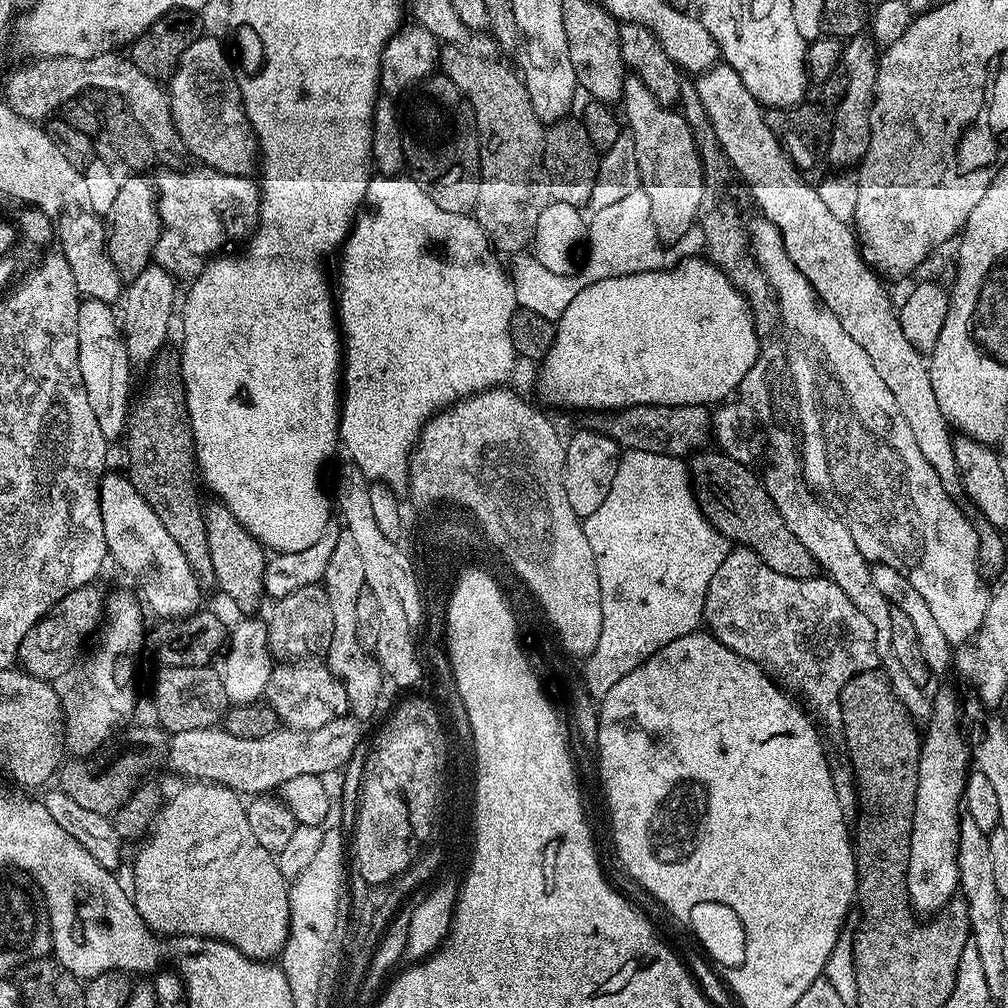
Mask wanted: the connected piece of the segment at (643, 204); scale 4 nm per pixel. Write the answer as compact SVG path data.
M642 190L619 199L605 208L597 208L586 224L586 249L588 257L584 260L584 269L580 273L563 276L554 274L538 262L534 254L520 254L510 264L510 275L516 302L520 308L529 308L542 318L559 320L560 316L574 302L574 294L581 292L587 284L602 282L606 278L618 278L643 272L662 272L665 268L674 268L688 256L698 256L705 251L706 234L703 227L693 226L681 236L675 237L673 248L663 248L661 233L656 227L650 198Z

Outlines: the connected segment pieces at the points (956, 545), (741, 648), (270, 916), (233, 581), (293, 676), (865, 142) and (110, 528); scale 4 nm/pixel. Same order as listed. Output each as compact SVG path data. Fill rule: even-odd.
M758 218L753 224L751 221L750 239L752 252L776 296L782 328L788 335L786 373L792 379L792 392L800 407L798 432L802 437L805 480L842 518L860 553L870 562L885 564L902 573L910 586L922 594L942 634L946 634L953 646L968 643L982 626L990 599L990 588L980 577L982 561L977 525L972 525L971 518L956 505L938 474L934 474L934 466L926 462L910 426L906 426L906 418L902 418L902 410L898 410L898 402L894 402L894 394L890 394L886 382L874 370L874 362L870 362L866 350L842 330L842 322L821 305L808 279L790 262L780 231L768 219Z
M743 546L733 547L729 551L722 566L718 566L718 574L714 574L710 580L703 623L707 631L727 648L754 661L773 680L791 689L821 725L824 723L834 730L840 728L842 686L846 686L846 682L858 674L873 671L879 665L876 663L882 660L881 653L876 651L876 631L874 626L870 626L870 618L866 618L866 614L862 614L862 610L858 610L858 606L854 606L846 594L842 594L834 581L827 578L799 580L783 576L770 570L757 552Z
M185 784L188 784L185 788L178 789L169 800L167 797L163 801L155 822L136 852L130 888L138 914L157 934L213 936L215 940L242 950L242 954L252 960L271 961L279 957L288 941L290 902L289 885L278 870L275 855L264 849L250 831L241 793L221 784Z
M212 502L212 505L203 509L204 525L206 526L206 538L210 546L210 566L214 566L216 575L214 584L218 586L234 603L240 608L252 608L264 596L264 566L266 563L266 552L259 540L252 537L252 533L230 514L230 510L224 504Z
M280 662L273 667L266 704L276 711L277 719L287 727L312 731L326 726L338 713L347 711L350 705L344 683L328 669L327 663L304 663L308 662Z
M860 42L847 43L842 50L842 72L844 68L844 80L848 85L844 88L844 97L840 100L840 105L836 108L836 116L831 117L832 121L832 141L830 142L830 154L828 163L833 169L848 170L859 165L863 160L866 150L870 150L870 118L872 117L872 107L876 101L876 83L878 82L878 66L882 55L881 49L875 43L856 44Z
M105 473L100 479L98 490L109 557L136 580L136 588L145 607L159 619L180 619L199 611L203 605L201 581L194 575L178 542L167 533L158 514L134 490L127 475Z

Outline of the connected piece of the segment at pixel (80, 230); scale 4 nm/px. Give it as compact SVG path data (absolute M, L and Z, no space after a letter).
M88 210L83 211L72 213L69 211L59 217L58 248L64 253L66 262L70 262L70 271L74 274L74 286L78 286L81 297L100 300L103 304L111 305L112 300L121 299L122 281L118 272L114 270L114 262L110 262L108 257L106 226L100 216Z

